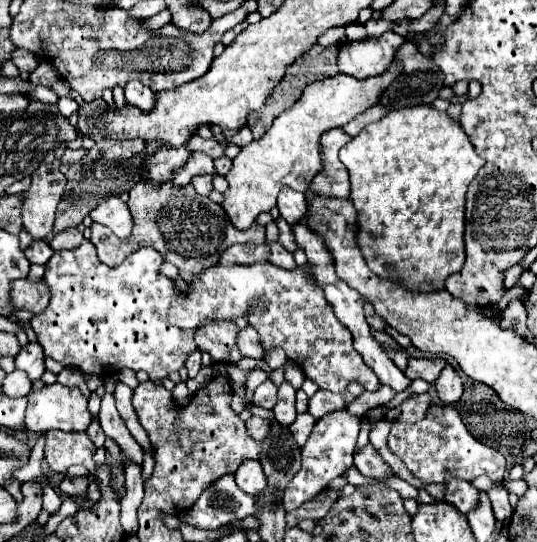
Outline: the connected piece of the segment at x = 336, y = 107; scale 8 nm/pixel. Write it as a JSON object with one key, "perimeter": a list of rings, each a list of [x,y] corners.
{"perimeter":[[[393,62],[387,72],[367,78],[355,80],[345,74],[337,74],[333,78],[325,78],[313,82],[305,88],[303,96],[293,104],[293,108],[279,114],[273,126],[265,132],[261,140],[253,140],[251,144],[243,146],[243,150],[233,160],[233,168],[225,174],[229,188],[223,194],[223,210],[227,218],[235,222],[237,230],[247,230],[255,224],[261,212],[269,212],[275,206],[277,194],[283,186],[289,186],[297,192],[307,190],[307,182],[323,170],[321,160],[321,146],[319,138],[323,132],[331,128],[345,126],[355,116],[365,112],[367,108],[375,106],[383,96],[383,90],[399,76],[399,62]]]}

